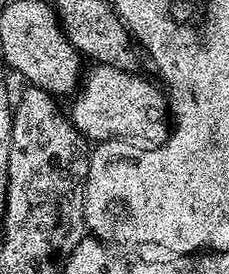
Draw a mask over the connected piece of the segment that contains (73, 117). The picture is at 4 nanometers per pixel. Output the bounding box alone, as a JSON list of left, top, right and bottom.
[70,64,170,148]

